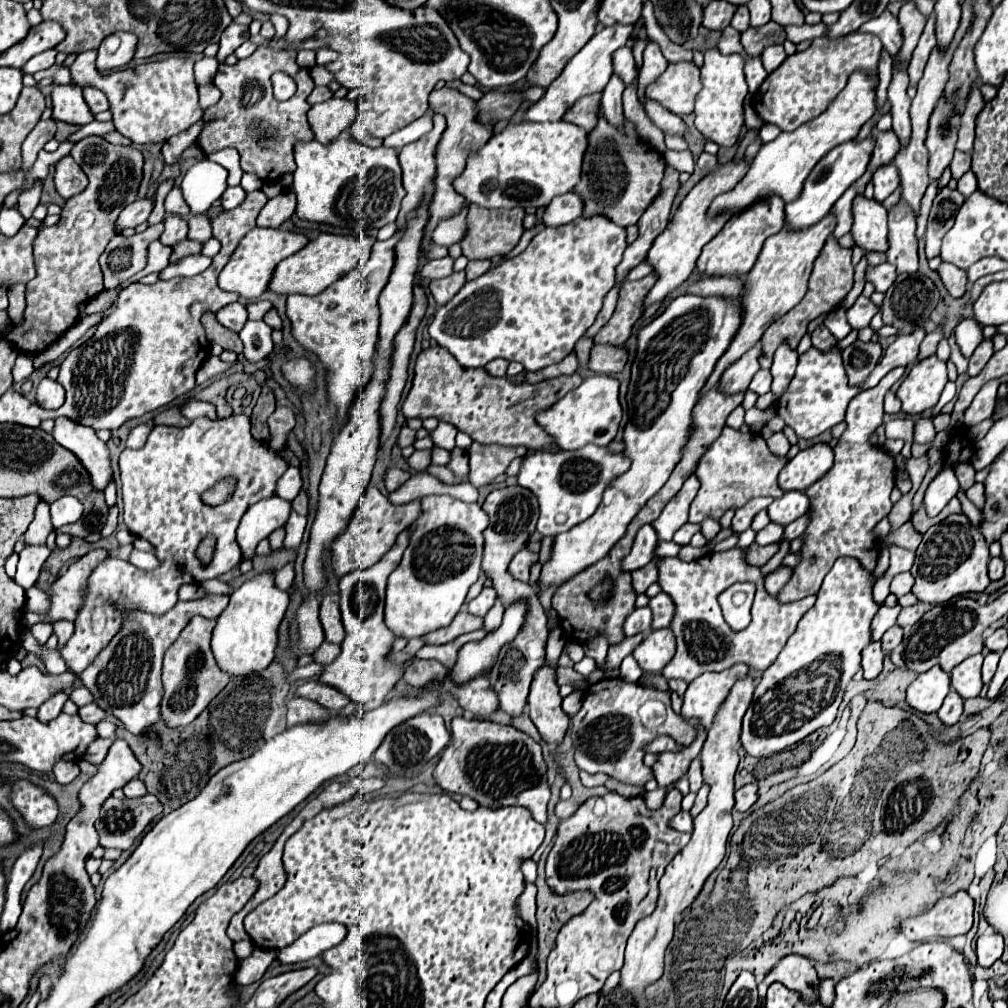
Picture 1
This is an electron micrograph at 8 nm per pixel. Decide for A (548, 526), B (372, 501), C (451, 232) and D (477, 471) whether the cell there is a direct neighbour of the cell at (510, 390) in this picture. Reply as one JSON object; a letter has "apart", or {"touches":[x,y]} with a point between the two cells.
{"A":{"touches":[543,448]},"B":"apart","C":"apart","D":{"touches":[502,445]}}

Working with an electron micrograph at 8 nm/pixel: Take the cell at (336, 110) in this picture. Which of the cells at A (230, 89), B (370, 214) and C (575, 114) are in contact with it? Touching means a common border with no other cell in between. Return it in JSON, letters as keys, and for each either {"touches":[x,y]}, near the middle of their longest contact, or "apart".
{"A":{"touches":[309,122]},"B":{"touches":[330,140]},"C":"apart"}

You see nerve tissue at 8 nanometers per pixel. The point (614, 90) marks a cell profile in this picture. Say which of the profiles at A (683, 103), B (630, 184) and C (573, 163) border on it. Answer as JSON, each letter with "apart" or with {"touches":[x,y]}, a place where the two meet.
{"A":"apart","B":{"touches":[613,124]},"C":"apart"}

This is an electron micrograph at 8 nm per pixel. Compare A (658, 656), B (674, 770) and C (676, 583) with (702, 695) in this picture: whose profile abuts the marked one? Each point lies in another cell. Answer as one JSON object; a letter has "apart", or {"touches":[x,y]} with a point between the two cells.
{"A":"apart","B":{"touches":[699,721]},"C":{"touches":[721,670]}}

